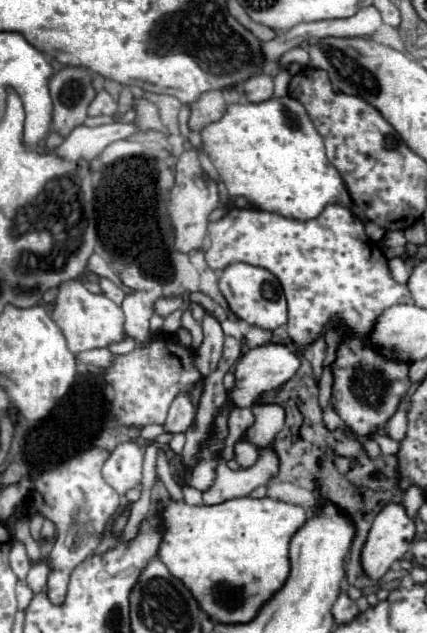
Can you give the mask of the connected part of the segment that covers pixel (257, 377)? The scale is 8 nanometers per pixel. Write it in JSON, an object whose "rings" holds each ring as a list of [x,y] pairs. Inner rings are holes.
{"rings":[[[268,343],[262,347],[254,347],[242,355],[242,359],[236,365],[236,387],[228,391],[232,401],[238,407],[250,407],[262,393],[278,389],[284,385],[288,379],[294,377],[294,373],[300,367],[300,353],[292,349],[292,345],[282,345],[282,343]]]}

